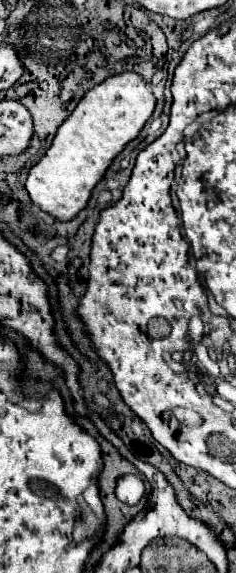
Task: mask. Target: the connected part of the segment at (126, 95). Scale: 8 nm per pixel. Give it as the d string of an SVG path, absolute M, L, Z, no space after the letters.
M123 72L107 78L89 90L73 114L59 126L51 148L29 170L25 188L31 200L59 222L73 220L89 202L91 190L109 170L111 162L125 146L139 136L155 108L151 88L135 72Z

